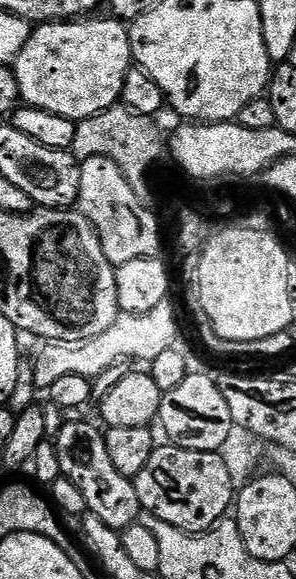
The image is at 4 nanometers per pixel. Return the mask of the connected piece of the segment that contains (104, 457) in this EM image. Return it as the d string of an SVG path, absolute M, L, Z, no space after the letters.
M75 420L67 424L55 436L55 460L59 463L58 471L85 494L87 512L97 514L105 526L117 533L123 533L126 528L138 524L141 515L135 481L130 476L122 476L114 468L109 458L109 450L105 446L102 427L94 428L83 420Z

